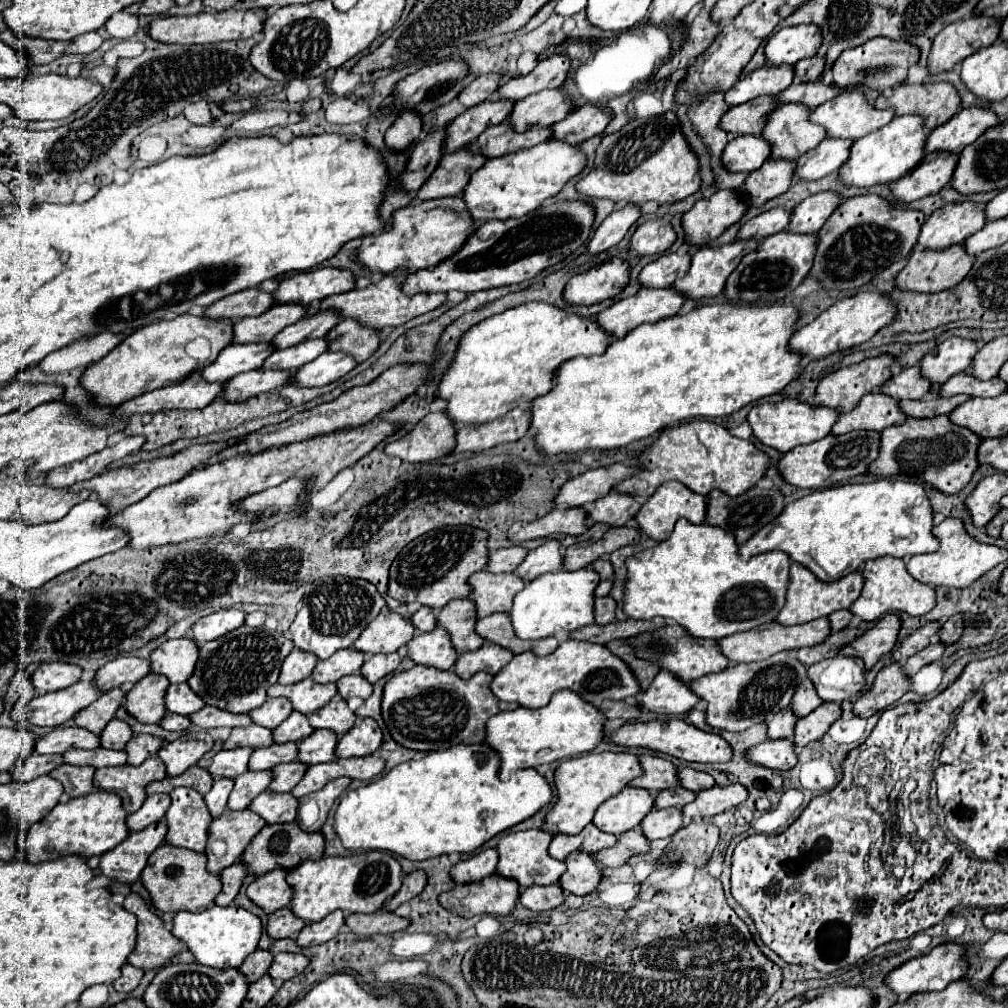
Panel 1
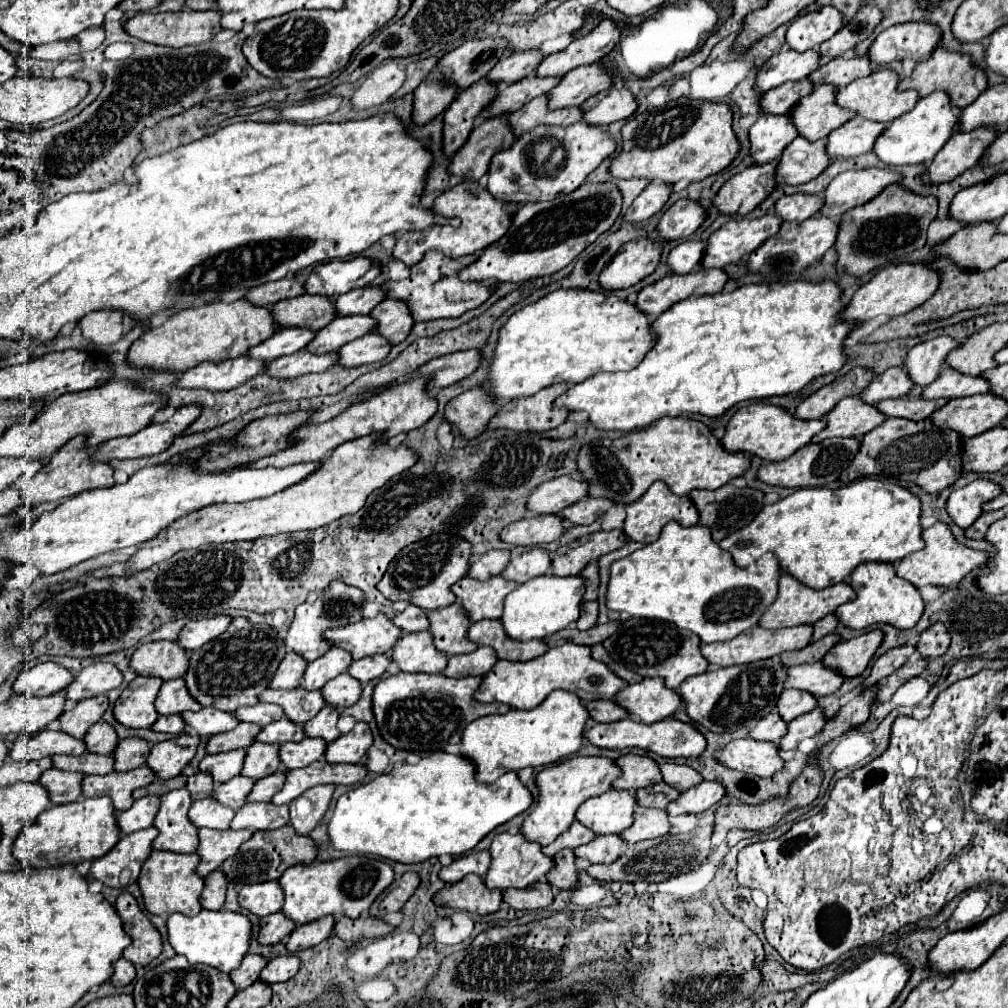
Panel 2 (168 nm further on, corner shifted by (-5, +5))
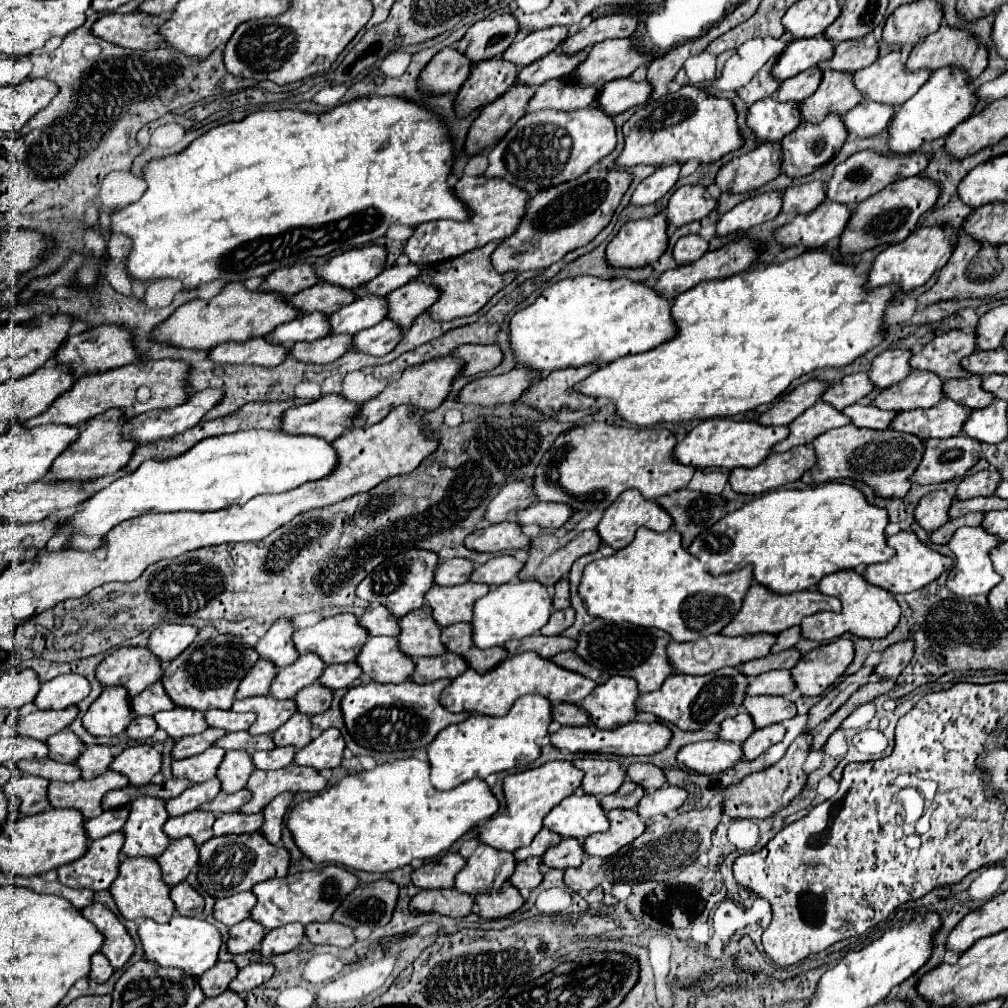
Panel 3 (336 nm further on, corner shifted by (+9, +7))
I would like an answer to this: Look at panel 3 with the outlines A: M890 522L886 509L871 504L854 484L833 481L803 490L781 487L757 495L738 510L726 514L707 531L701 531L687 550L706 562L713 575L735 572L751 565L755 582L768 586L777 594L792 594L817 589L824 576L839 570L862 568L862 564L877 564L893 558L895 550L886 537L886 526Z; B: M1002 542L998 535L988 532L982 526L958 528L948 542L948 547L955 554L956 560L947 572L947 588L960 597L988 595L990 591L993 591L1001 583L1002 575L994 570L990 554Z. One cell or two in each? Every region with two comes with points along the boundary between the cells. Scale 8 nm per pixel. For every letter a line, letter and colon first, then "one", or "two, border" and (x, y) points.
A: one
B: one

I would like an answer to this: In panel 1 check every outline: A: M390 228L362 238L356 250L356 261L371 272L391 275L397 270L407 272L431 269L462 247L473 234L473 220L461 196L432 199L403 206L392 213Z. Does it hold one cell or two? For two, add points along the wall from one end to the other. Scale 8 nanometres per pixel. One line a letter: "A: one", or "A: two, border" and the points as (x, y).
A: one

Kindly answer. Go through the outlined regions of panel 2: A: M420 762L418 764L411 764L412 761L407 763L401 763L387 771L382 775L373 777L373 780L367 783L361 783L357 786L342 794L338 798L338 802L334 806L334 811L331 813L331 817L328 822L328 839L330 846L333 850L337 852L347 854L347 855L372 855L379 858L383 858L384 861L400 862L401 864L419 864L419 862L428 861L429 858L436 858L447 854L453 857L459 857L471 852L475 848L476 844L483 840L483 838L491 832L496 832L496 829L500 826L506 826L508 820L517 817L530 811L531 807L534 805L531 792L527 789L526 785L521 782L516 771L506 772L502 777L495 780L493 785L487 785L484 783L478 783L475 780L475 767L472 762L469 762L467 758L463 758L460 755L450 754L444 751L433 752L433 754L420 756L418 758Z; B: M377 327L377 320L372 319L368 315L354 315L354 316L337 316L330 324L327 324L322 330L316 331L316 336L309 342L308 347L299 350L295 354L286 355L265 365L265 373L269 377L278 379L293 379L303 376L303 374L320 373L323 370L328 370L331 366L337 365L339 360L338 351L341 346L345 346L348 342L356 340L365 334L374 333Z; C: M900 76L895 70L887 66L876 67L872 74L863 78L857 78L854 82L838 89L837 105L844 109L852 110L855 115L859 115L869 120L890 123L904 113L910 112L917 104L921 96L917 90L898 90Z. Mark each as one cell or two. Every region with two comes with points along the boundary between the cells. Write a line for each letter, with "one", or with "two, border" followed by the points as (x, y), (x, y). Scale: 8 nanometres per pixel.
A: one
B: two, border (304, 349), (313, 353), (324, 353), (330, 350), (336, 351)
C: one

